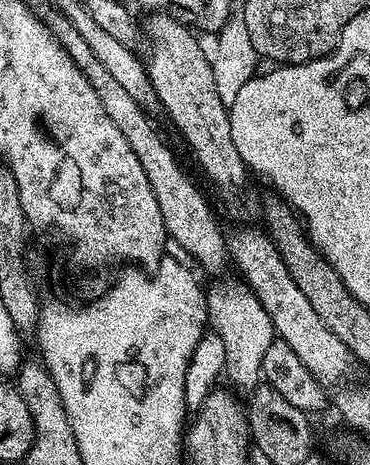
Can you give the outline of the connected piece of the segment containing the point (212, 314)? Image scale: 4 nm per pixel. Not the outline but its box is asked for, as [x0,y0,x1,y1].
[206,283,276,394]

